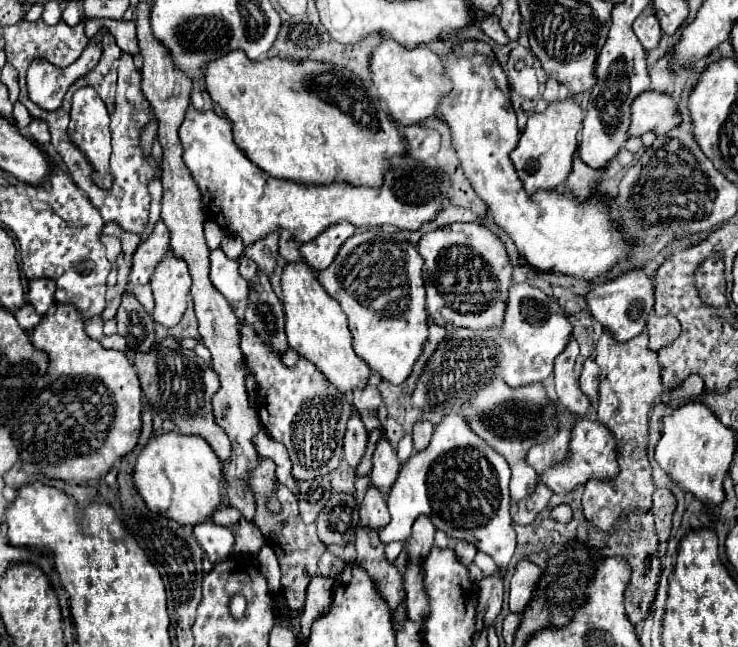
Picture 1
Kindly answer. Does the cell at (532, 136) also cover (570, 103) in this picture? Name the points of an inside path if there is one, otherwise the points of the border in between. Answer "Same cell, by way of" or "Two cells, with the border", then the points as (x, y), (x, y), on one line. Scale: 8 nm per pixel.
Same cell, by way of (537, 140)

